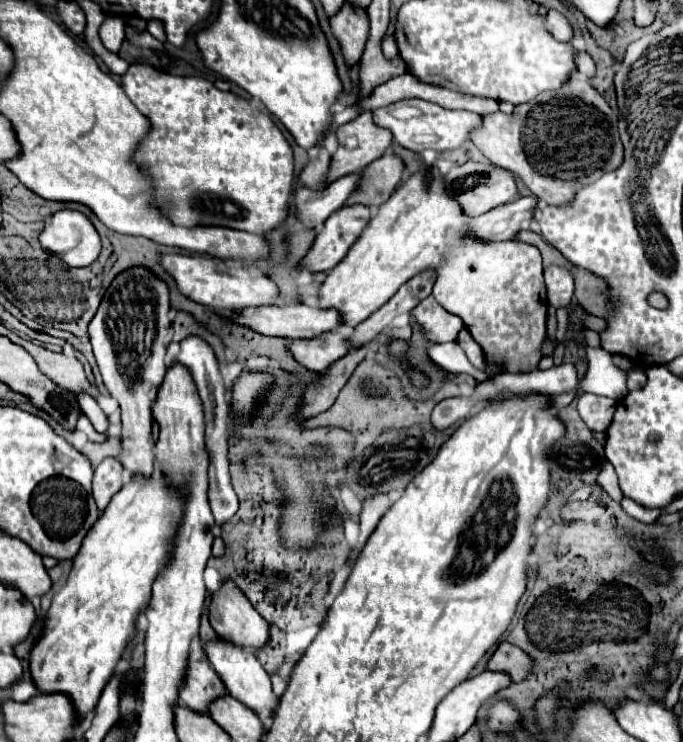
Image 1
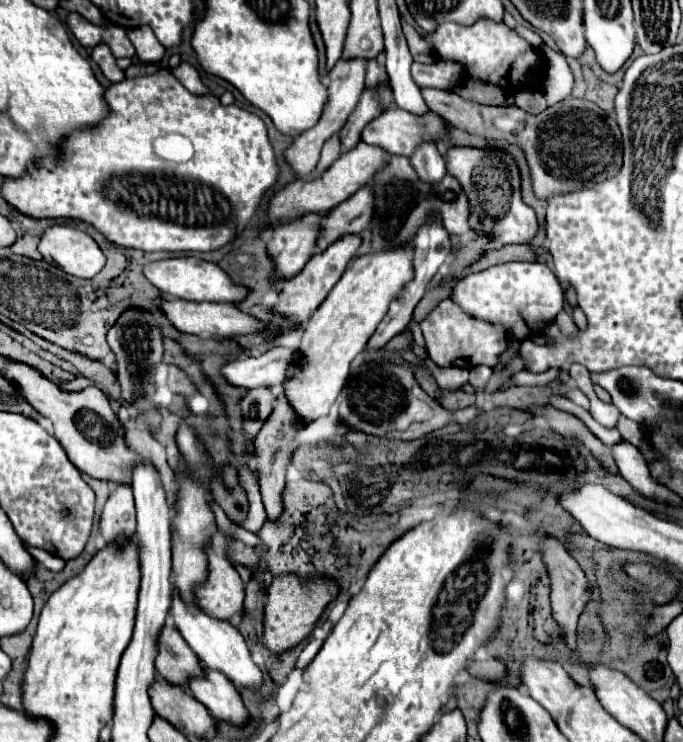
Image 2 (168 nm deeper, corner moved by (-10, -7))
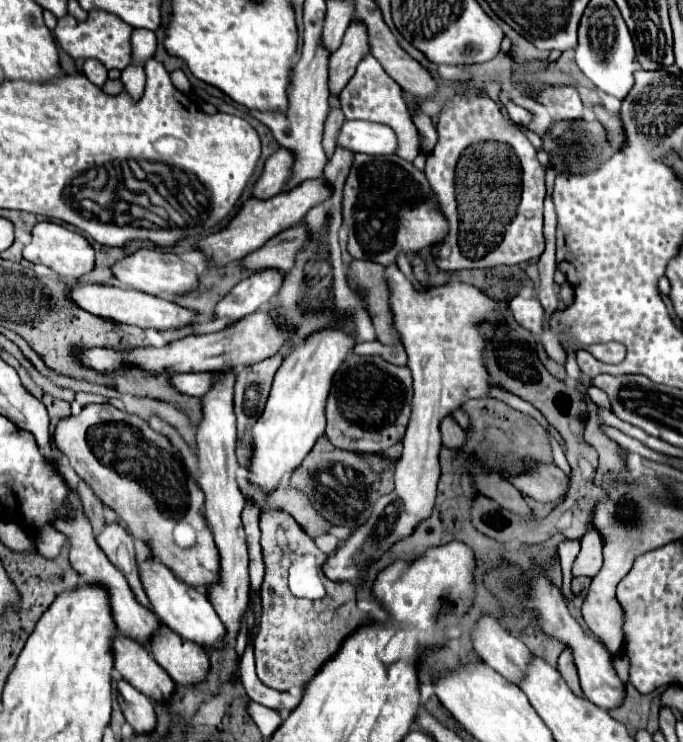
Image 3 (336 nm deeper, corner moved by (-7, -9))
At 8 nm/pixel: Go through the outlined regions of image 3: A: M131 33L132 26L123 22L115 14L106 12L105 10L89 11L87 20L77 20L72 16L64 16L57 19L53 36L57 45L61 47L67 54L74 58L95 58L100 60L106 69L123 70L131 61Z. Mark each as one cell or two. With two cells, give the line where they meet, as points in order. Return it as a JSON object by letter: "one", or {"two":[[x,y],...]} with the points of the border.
{"A":"one"}

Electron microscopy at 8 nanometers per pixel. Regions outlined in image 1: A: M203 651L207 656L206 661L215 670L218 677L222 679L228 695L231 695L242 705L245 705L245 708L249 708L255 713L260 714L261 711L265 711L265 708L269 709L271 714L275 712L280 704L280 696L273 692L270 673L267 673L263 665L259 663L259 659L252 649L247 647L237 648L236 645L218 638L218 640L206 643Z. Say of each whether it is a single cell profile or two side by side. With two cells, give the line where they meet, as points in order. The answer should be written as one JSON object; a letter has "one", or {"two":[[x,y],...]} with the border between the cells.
{"A":"one"}

